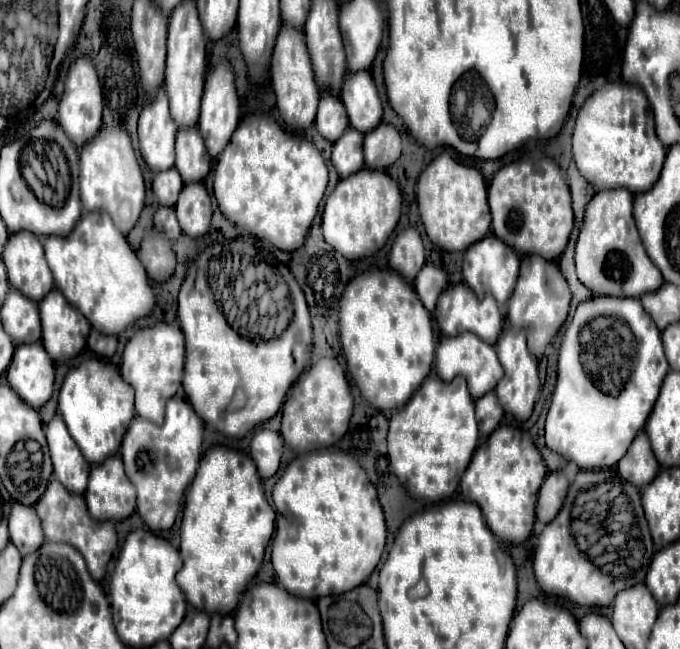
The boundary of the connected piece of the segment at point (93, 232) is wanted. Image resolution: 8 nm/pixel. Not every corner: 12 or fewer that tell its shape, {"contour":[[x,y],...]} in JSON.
{"contour":[[108,214],[46,236],[56,288],[96,330],[152,312],[146,270]]}

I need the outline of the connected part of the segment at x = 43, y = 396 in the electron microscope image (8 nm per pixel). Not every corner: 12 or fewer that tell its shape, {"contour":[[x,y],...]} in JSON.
{"contour":[[42,342],[16,346],[6,378],[34,410],[54,392]]}

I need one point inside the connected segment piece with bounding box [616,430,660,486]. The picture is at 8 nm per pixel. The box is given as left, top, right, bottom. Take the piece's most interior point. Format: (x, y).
(639, 465)

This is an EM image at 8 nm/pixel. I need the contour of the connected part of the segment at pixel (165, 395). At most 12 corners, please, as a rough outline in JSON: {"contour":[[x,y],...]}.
{"contour":[[156,322],[126,342],[120,372],[158,424],[182,382],[184,334]]}

